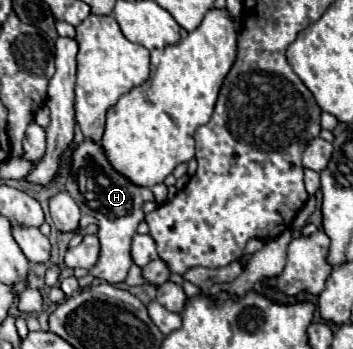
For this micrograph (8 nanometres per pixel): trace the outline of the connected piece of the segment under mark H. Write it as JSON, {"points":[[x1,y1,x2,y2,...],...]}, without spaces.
{"points":[[82,141,74,153,70,163,70,173,66,179,66,191,78,203,82,213,88,213,98,219,98,239,100,239,100,257,98,263,90,269,90,275,104,279,108,283,120,283,126,279,126,273,132,265,130,259,130,243,136,235,138,223,144,219,142,205,144,201,152,201,154,195,150,189,132,183,128,177,118,173,100,143,96,141]]}

